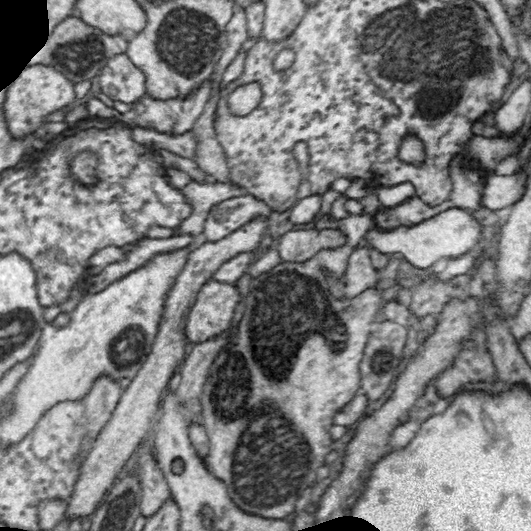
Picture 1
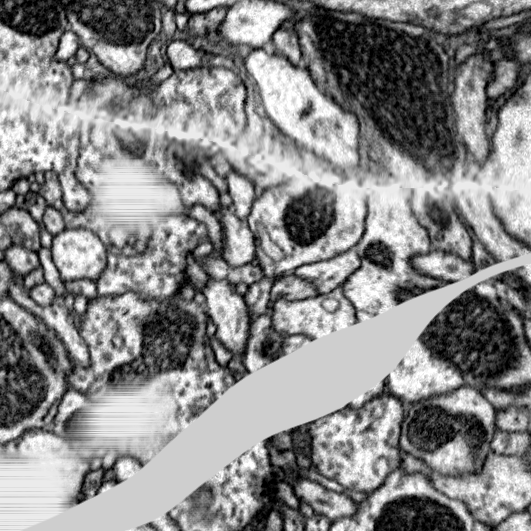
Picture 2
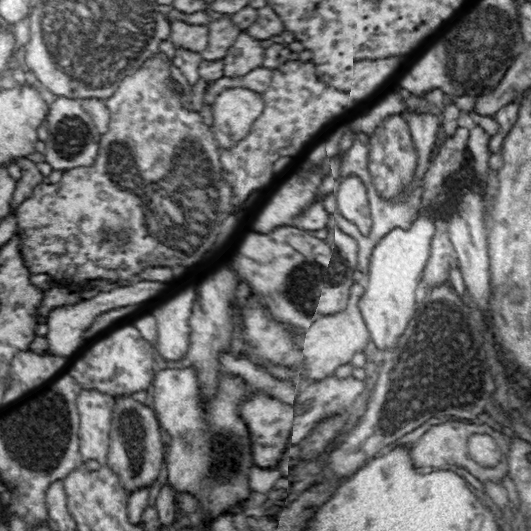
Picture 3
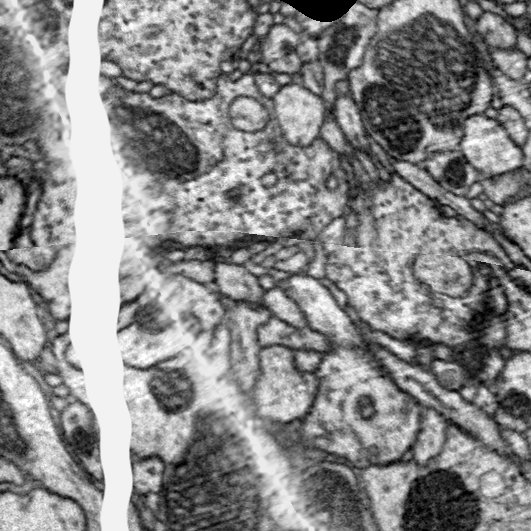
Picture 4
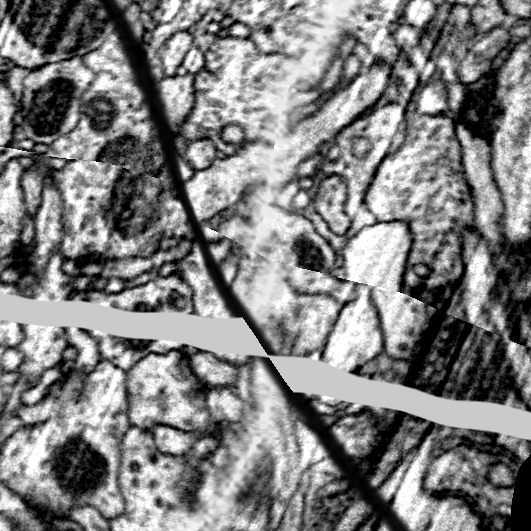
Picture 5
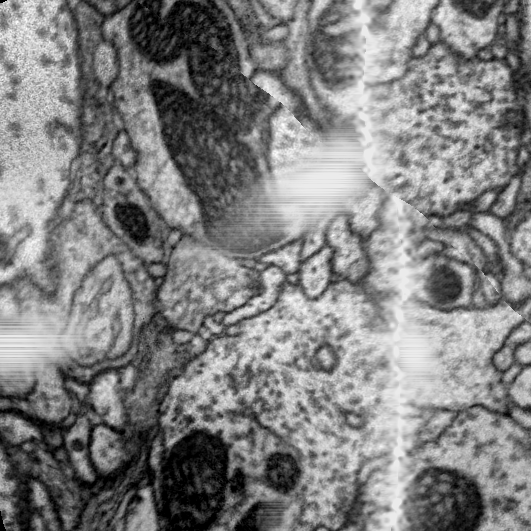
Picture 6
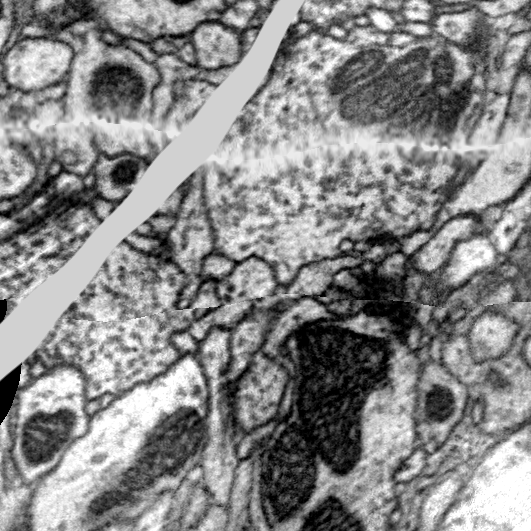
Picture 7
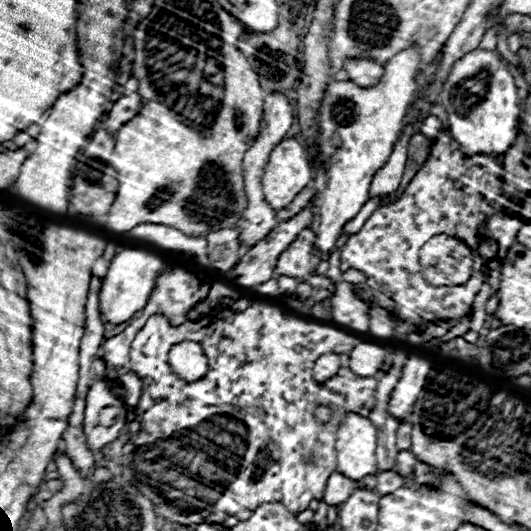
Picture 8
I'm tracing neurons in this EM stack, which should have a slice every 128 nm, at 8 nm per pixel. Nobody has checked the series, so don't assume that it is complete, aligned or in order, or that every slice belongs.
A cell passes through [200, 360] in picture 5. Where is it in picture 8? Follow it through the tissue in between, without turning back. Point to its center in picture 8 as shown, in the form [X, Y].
[298, 203]

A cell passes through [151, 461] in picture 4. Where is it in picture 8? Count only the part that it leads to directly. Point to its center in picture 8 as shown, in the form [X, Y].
[125, 108]

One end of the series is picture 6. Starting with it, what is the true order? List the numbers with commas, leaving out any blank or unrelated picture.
6, 7, 1, 8, 4, 2, 3, 5

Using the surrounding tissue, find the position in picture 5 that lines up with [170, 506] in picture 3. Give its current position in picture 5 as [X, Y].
[240, 513]

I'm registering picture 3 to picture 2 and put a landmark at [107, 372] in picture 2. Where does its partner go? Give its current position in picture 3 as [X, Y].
[127, 152]

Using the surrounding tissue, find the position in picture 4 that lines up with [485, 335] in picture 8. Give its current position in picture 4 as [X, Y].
[483, 200]

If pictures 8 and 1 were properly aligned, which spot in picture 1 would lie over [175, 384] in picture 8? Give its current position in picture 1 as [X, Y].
[429, 135]

